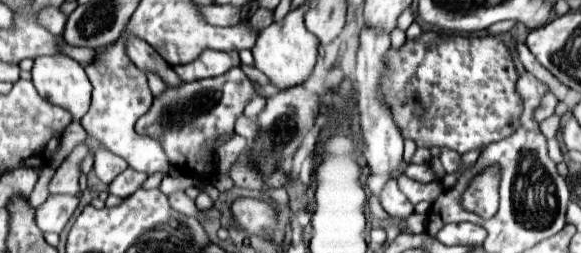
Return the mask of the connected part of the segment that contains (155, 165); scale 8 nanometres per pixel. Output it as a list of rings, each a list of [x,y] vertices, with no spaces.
[[[121,35],[115,43],[101,47],[95,55],[95,61],[85,65],[85,71],[95,89],[91,109],[81,119],[81,125],[87,131],[87,135],[91,139],[97,139],[105,149],[123,157],[129,163],[129,167],[133,167],[137,171],[143,171],[147,175],[161,171],[167,175],[169,161],[167,161],[167,155],[165,155],[161,143],[157,143],[157,139],[137,135],[133,129],[135,121],[145,111],[149,111],[149,107],[153,103],[153,95],[147,87],[145,71],[135,67],[135,63],[129,59],[129,55],[125,51],[125,35]]]

